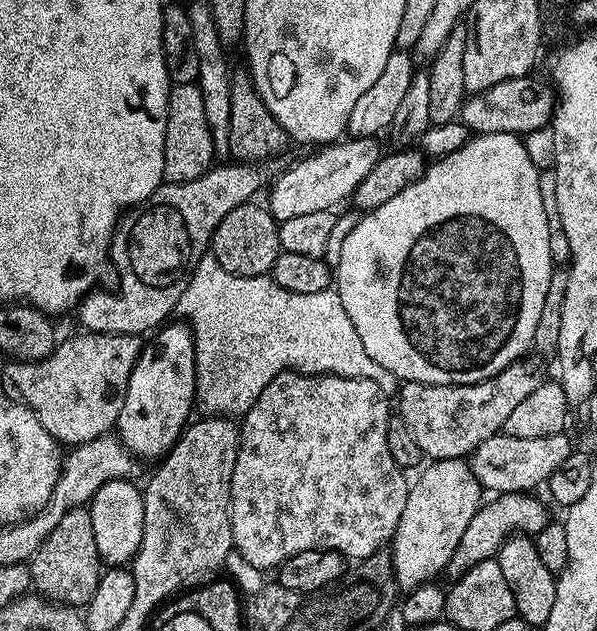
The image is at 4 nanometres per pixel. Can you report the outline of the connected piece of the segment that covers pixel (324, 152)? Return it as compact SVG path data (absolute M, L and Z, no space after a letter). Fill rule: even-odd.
M346 138L332 145L322 146L314 155L289 167L274 183L267 206L273 218L280 221L291 217L303 217L303 213L333 211L348 200L371 169L381 160L383 148L372 138ZM346 142L346 143L345 143Z

